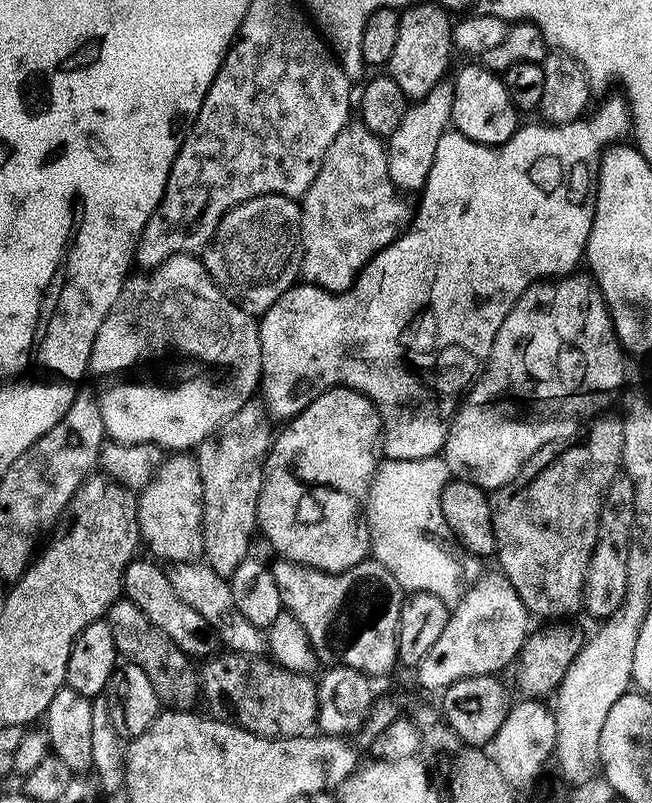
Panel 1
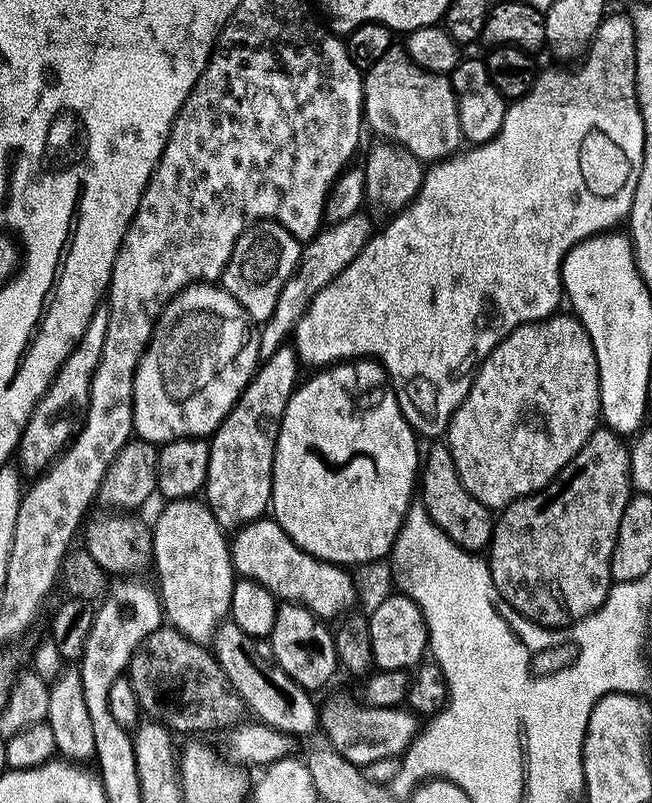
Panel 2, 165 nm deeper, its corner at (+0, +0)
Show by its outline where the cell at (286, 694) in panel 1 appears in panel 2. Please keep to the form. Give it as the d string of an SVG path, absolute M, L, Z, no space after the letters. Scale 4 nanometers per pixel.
M162 626L154 630L154 634L150 634L141 642L138 650L130 658L126 678L130 686L134 686L134 698L138 698L141 713L148 715L149 712L153 721L163 724L176 734L204 734L200 732L212 732L215 728L227 729L241 723L246 716L242 698L234 690L234 686L230 686L230 678L226 678L215 655L205 645L186 638L177 628L171 626Z

